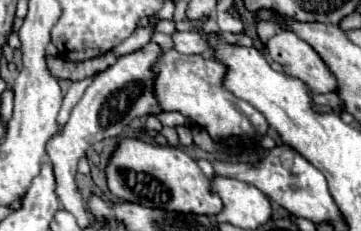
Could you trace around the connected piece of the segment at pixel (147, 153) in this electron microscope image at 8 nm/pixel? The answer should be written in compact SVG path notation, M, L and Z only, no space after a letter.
M122 139L108 163L106 175L112 195L142 203L144 207L158 207L164 211L192 215L218 215L222 211L222 199L212 191L210 181L204 177L198 163L178 147L162 147L138 139Z

